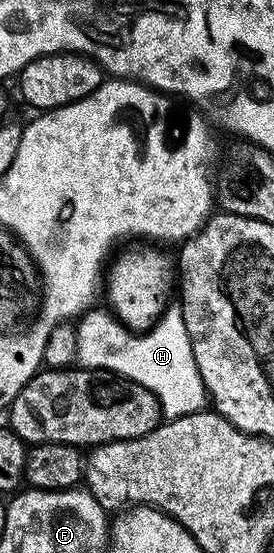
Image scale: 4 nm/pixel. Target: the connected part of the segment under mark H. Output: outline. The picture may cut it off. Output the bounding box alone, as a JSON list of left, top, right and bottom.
[75,306,206,420]

